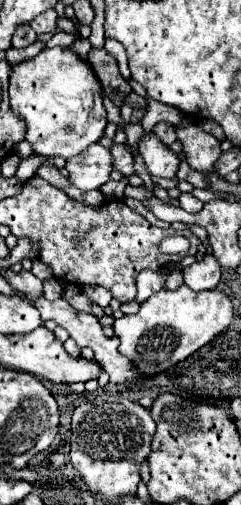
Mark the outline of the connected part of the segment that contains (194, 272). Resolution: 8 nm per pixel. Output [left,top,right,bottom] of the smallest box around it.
[183,254,221,292]

